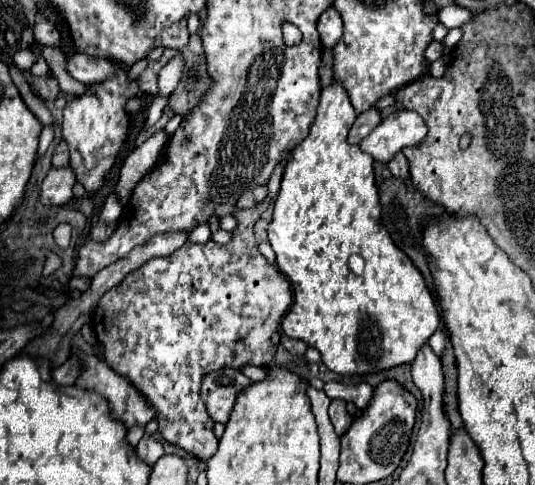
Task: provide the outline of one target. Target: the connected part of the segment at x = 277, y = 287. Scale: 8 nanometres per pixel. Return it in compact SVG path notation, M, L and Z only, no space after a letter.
M283 159L279 163L279 169L271 175L271 181L267 183L271 197L263 201L259 209L235 213L239 227L233 231L233 239L227 245L219 245L215 241L209 241L205 245L185 243L171 257L151 259L147 261L147 265L131 271L115 289L107 291L97 305L97 337L103 345L105 363L115 373L129 379L133 387L141 393L141 397L155 409L159 435L165 441L191 453L201 463L207 463L211 459L211 455L217 451L219 441L213 433L213 421L209 419L205 405L199 397L199 385L203 375L221 367L239 369L247 363L265 367L275 357L277 345L273 343L273 335L279 331L281 319L293 301L289 281L275 269L275 265L269 265L265 261L253 237L255 221L279 191L285 163L287 161Z

